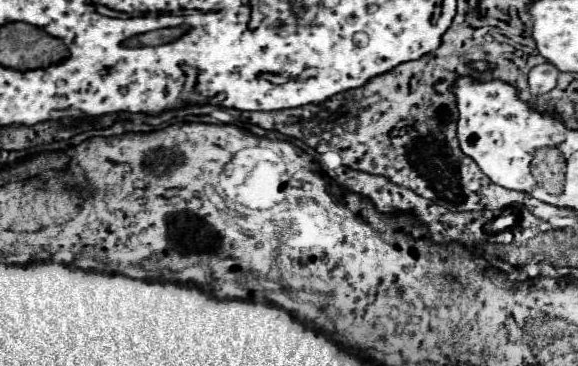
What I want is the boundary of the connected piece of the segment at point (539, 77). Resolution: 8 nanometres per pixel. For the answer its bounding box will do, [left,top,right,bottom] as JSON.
[530,66,556,94]

